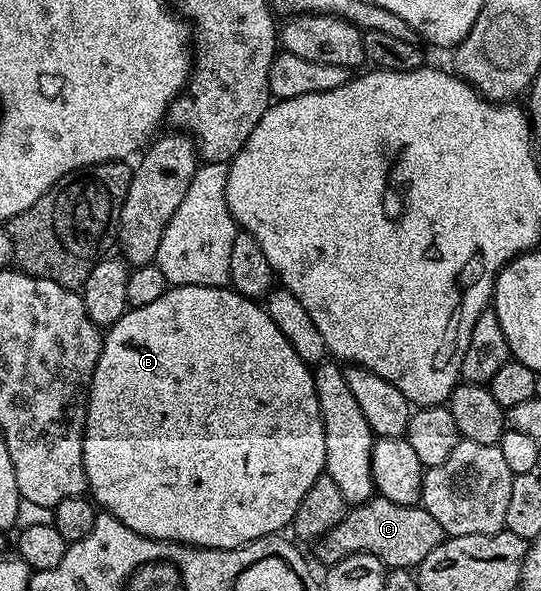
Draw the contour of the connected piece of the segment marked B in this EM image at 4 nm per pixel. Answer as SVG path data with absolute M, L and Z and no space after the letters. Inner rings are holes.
M179 284L169 287L163 294L163 298L155 298L155 302L150 302L148 306L129 308L123 314L123 318L108 325L101 341L99 362L95 366L95 374L88 390L89 405L85 411L85 433L83 434L83 466L89 483L88 495L100 511L110 512L115 518L119 518L119 522L123 522L123 526L131 526L135 534L143 534L152 540L172 540L175 544L188 544L195 548L238 548L244 544L250 544L252 540L280 533L292 525L295 510L299 510L299 502L303 502L303 494L307 494L307 490L311 490L313 483L325 472L325 423L319 410L319 398L315 394L315 382L310 365L305 364L303 358L299 358L299 354L295 354L291 342L283 338L283 330L275 326L268 311L258 301L248 300L247 297L234 292L232 287L208 288L207 286Z

